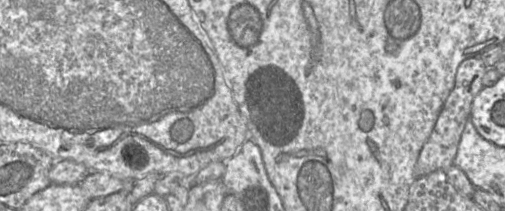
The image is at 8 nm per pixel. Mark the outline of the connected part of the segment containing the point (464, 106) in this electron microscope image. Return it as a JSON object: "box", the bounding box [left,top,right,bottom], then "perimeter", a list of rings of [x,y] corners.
{"box":[414,56,487,177],"perimeter":[[[479,56],[467,58],[459,64],[453,88],[444,102],[429,138],[420,150],[414,167],[416,177],[436,170],[446,170],[451,165],[454,165],[453,161],[457,153],[461,134],[470,117],[472,101],[483,89],[482,78],[486,70],[487,68]]]}

